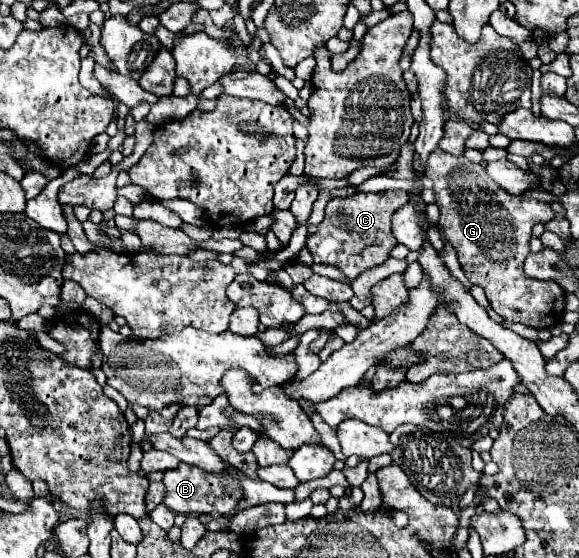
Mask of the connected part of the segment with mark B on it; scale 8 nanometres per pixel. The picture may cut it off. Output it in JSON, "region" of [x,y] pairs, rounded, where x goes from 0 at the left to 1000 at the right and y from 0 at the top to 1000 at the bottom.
{"region":[[[313,830],[299,844],[285,844],[282,851],[282,869],[285,869],[285,905],[299,919],[364,919],[375,916],[378,923],[396,919],[399,912],[409,909],[409,898],[416,894],[416,873],[413,862],[402,858],[396,848],[358,848],[337,833],[320,833]]]}

